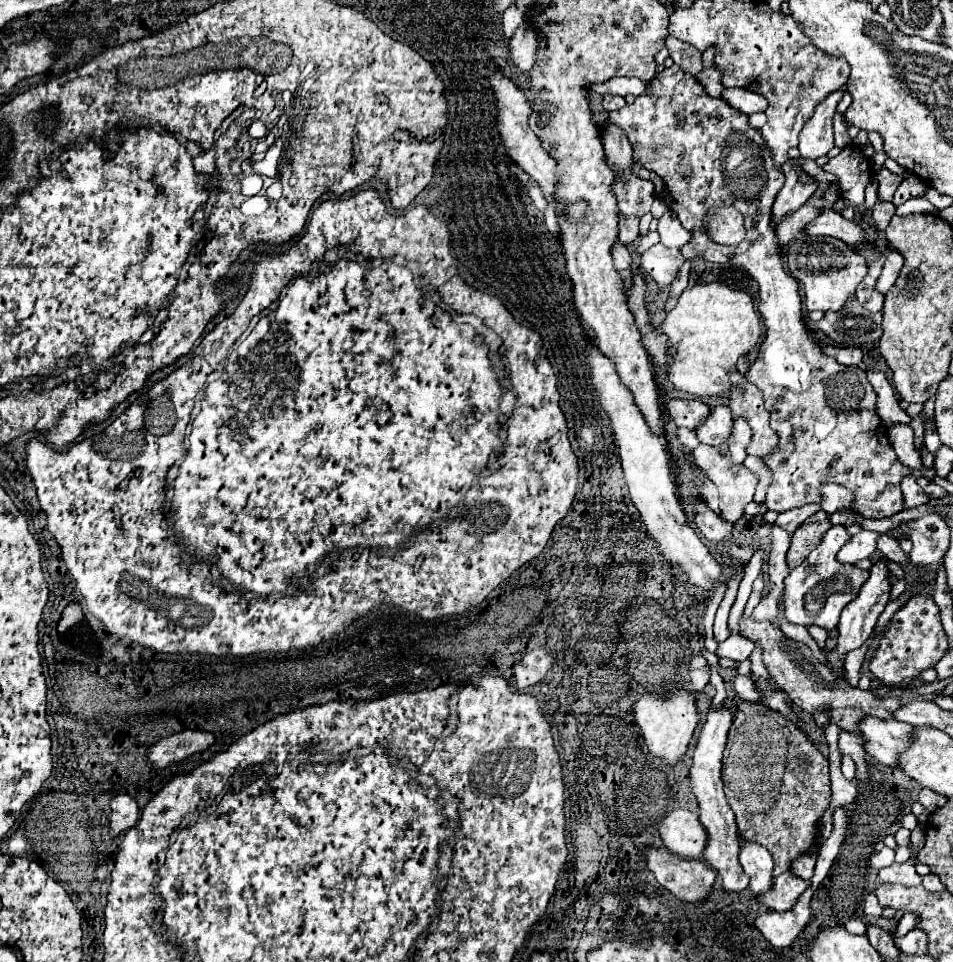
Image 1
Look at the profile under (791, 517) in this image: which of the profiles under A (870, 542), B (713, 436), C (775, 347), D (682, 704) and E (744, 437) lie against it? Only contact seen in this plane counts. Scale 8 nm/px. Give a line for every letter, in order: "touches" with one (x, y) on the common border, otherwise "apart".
A: apart
B: apart
C: touches (799, 506)
D: apart
E: apart

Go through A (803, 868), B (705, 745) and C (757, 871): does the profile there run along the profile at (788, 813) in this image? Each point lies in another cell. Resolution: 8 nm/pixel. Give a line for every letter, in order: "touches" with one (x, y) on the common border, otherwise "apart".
A: touches (800, 856)
B: touches (722, 780)
C: touches (765, 848)

